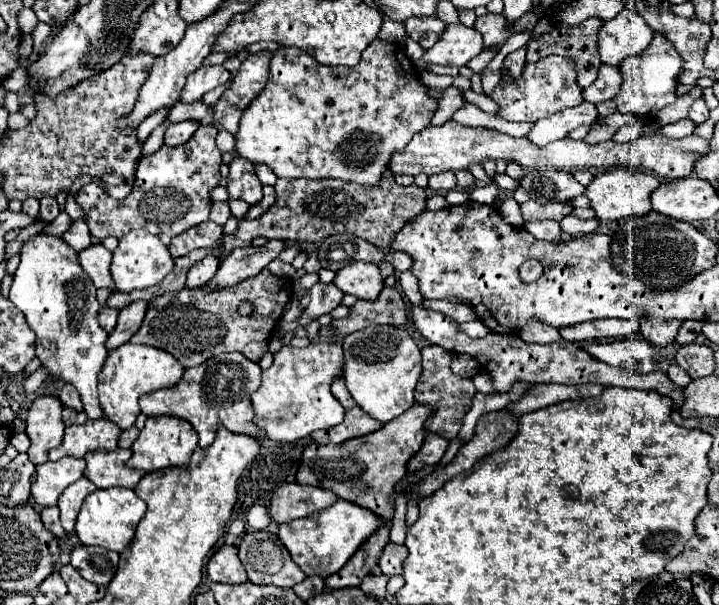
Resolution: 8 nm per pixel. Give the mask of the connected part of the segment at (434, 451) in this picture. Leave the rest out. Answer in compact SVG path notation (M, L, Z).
M428 433L422 449L408 461L408 471L420 471L424 467L436 465L444 457L446 449L448 449L448 439L444 439L436 433Z

